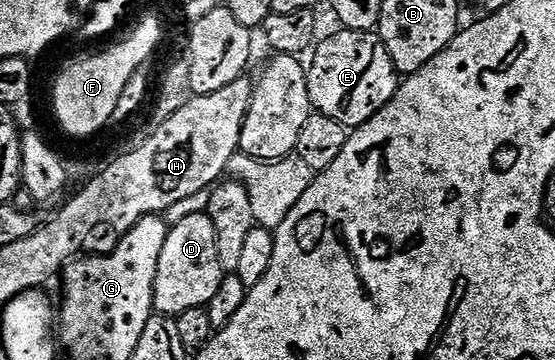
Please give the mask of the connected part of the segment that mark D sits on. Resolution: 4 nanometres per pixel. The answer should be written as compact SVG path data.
M208 213L183 217L183 221L170 226L159 257L153 290L154 312L176 317L187 313L187 309L206 308L219 291L222 278L219 249L215 245L215 225L211 225L211 217Z

